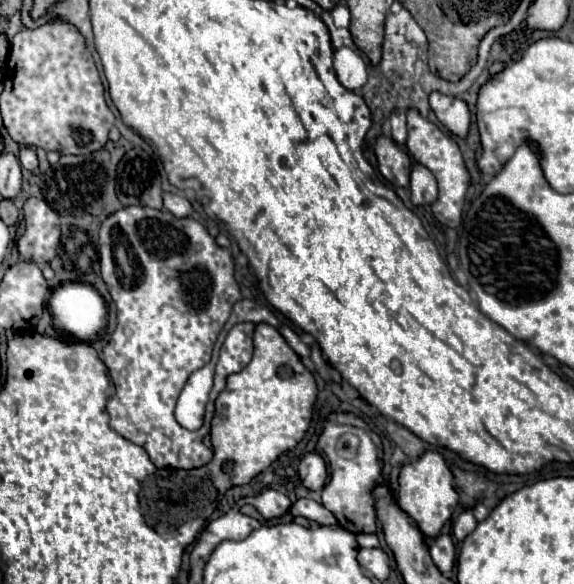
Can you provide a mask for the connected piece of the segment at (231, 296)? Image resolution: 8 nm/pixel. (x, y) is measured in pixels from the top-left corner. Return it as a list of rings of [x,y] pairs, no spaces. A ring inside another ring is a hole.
[[[122,207],[106,217],[100,227],[98,251],[102,279],[118,309],[118,325],[102,349],[102,361],[116,387],[114,397],[106,405],[110,427],[124,439],[144,447],[156,467],[192,469],[206,465],[212,459],[212,451],[202,439],[208,435],[210,417],[202,429],[188,431],[174,419],[174,405],[190,373],[210,361],[214,341],[228,321],[232,305],[242,299],[234,279],[232,253],[218,247],[206,227],[196,219],[178,219],[170,211],[156,211],[150,207]]]

